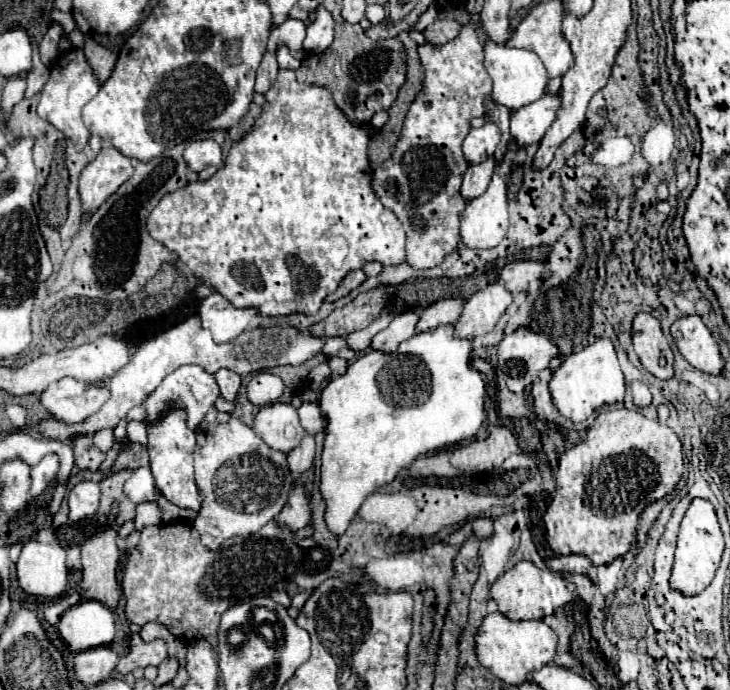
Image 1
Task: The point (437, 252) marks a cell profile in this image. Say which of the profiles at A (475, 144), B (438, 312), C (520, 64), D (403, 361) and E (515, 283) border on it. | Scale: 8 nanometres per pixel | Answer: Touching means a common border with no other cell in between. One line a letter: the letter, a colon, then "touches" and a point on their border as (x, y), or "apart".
A: touches (462, 149)
B: apart
C: touches (485, 68)
D: apart
E: apart

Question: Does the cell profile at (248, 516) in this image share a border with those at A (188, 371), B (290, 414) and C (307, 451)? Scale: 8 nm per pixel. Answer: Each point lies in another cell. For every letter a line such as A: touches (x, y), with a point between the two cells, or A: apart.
A: touches (204, 416)
B: touches (265, 442)
C: touches (288, 466)

